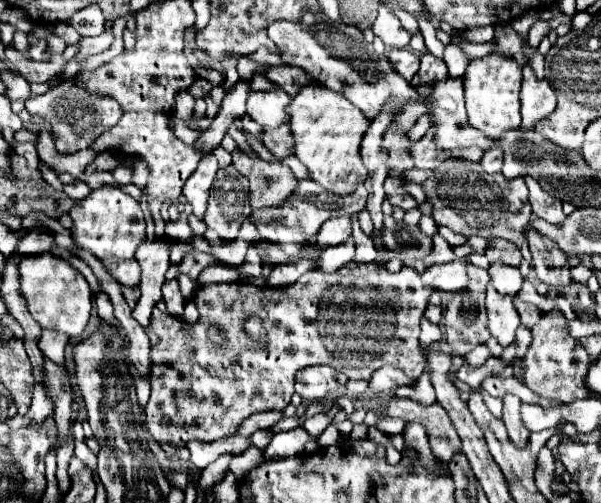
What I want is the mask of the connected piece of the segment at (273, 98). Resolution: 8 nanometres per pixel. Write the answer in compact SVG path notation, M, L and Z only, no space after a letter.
M251 91L247 99L247 115L253 117L261 127L277 127L287 123L285 107L289 105L291 97L279 91Z

